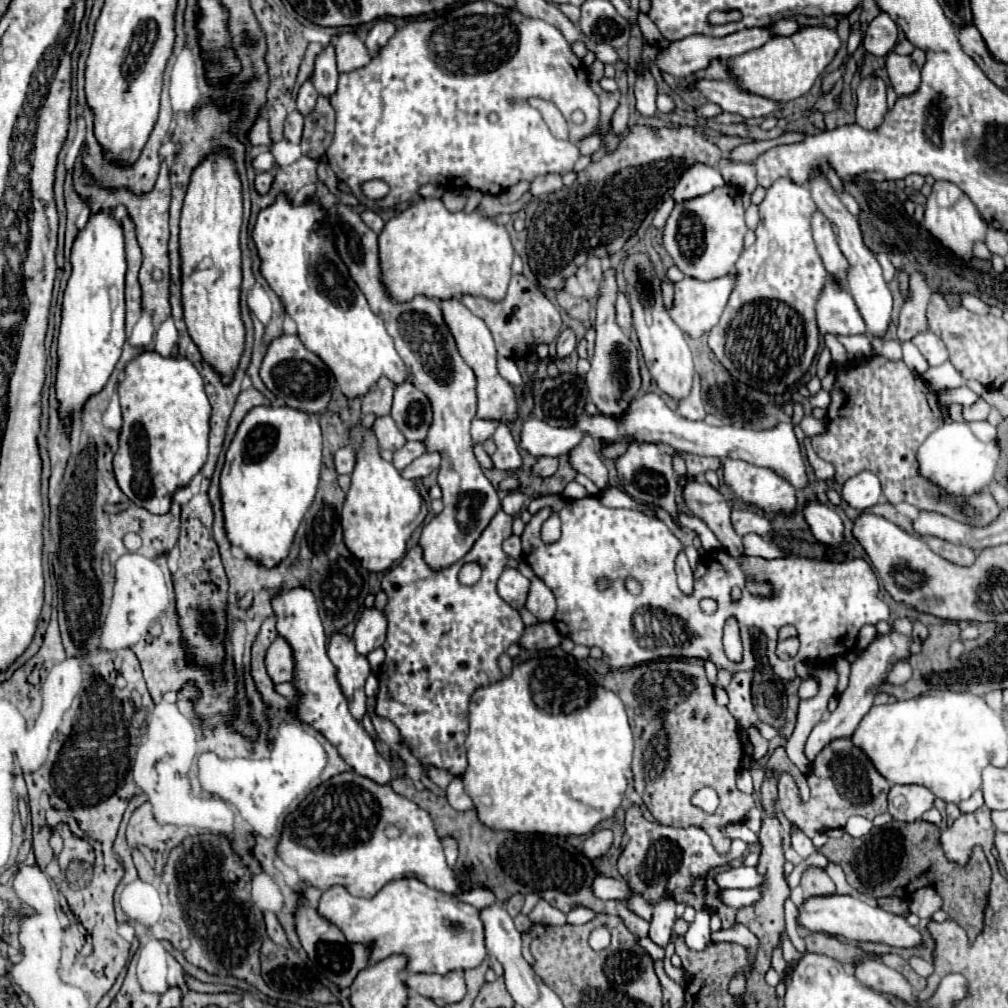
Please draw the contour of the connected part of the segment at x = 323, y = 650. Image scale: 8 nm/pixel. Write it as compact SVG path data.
M307 587L279 591L273 595L271 605L277 617L277 633L289 641L293 657L297 661L293 683L303 695L299 699L299 705L295 707L299 719L321 731L337 747L339 755L351 765L351 769L355 769L363 777L373 779L379 785L387 785L391 781L391 765L377 753L373 739L347 709L347 699L343 697L341 687L335 679L335 667L327 657L327 637L321 625L313 591Z

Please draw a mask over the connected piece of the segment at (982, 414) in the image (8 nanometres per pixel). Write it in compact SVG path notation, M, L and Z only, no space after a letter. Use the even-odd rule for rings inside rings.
M979 401L977 405L971 405L967 409L963 409L963 417L965 421L979 421L979 419L987 419L989 415L989 405L985 401Z

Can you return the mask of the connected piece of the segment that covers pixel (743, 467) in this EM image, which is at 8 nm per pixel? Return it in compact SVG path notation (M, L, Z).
M725 459L723 479L739 499L757 505L765 513L791 511L795 507L795 487L769 467Z

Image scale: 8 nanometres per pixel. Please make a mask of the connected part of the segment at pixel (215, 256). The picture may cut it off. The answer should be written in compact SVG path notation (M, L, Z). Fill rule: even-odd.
M227 153L203 161L191 175L181 213L181 301L187 331L205 363L219 373L221 383L231 383L243 349L245 325L241 321L241 249L239 229L243 219L241 181Z

